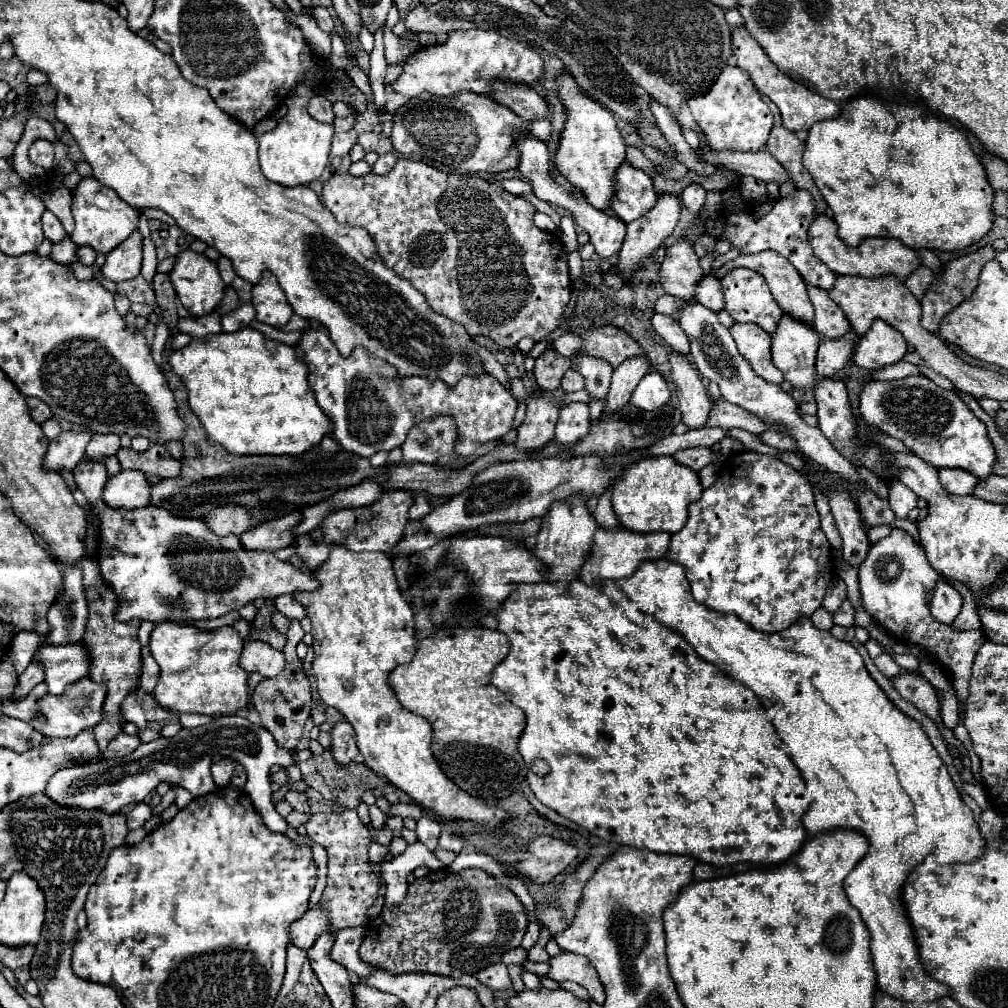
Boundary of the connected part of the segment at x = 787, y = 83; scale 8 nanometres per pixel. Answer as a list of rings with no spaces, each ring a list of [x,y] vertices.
[[[734,29],[732,31],[732,49],[734,49],[734,55],[738,59],[738,67],[748,71],[754,87],[760,93],[764,93],[770,101],[776,103],[776,107],[780,109],[780,115],[782,115],[782,123],[788,131],[794,131],[794,133],[796,131],[808,131],[814,123],[818,123],[822,119],[834,119],[842,111],[842,105],[838,105],[830,99],[824,99],[822,95],[806,89],[802,83],[796,83],[794,79],[780,73],[780,69],[776,69],[776,65],[768,59],[768,55],[756,43],[756,39],[752,39],[746,33],[746,29]]]

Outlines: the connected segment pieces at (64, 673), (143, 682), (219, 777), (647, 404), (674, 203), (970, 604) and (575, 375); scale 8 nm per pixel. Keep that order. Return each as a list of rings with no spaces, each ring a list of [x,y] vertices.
[[[82,643],[62,647],[40,645],[34,653],[34,661],[40,661],[44,665],[44,683],[48,685],[48,691],[52,695],[60,695],[74,681],[88,677],[90,659]]]
[[[142,647],[142,667],[140,667],[140,687],[146,693],[154,693],[156,681],[158,681],[158,663],[154,661],[154,657],[150,655],[148,647]]]
[[[220,759],[212,765],[212,779],[216,787],[228,787],[230,777],[234,775],[234,761],[232,759]]]
[[[648,373],[646,377],[642,377],[642,381],[638,383],[638,387],[632,393],[630,403],[638,409],[644,411],[654,411],[662,405],[666,405],[672,397],[672,389],[668,387],[666,379],[660,373]]]
[[[662,195],[656,207],[640,217],[638,221],[628,223],[628,233],[620,251],[618,269],[620,277],[630,277],[642,261],[658,249],[666,237],[672,235],[676,223],[680,219],[680,201],[674,195]]]
[[[947,580],[963,597],[964,603],[960,615],[954,621],[954,629],[968,631],[968,629],[982,629],[980,617],[976,615],[976,605],[971,591],[965,585],[956,581]]]
[[[568,369],[562,377],[562,389],[564,391],[582,391],[584,389],[584,377],[578,371]]]

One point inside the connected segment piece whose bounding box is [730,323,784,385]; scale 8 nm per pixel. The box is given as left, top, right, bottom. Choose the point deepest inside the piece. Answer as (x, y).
(755, 344)

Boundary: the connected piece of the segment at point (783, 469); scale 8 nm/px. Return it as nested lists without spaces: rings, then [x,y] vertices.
[[[742,451],[722,467],[726,469],[720,471],[718,481],[704,489],[700,501],[690,505],[684,529],[670,537],[666,559],[684,565],[686,579],[698,603],[718,613],[734,613],[764,633],[776,633],[820,609],[830,585],[826,573],[830,571],[830,581],[834,579],[832,549],[820,529],[812,487],[802,473],[770,455]]]

